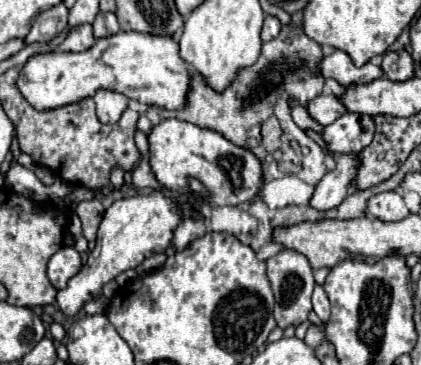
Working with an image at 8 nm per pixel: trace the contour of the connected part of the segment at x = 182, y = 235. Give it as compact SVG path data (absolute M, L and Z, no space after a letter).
M188 218L188 220L182 220L178 226L176 226L176 232L174 232L174 238L172 238L172 246L176 252L184 250L192 240L204 236L206 232L206 226L202 220L194 220L194 218Z

